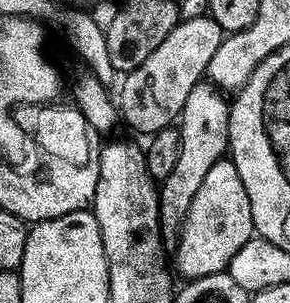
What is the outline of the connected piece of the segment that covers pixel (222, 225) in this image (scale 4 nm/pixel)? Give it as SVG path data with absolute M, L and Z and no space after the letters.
M230 158L218 160L201 181L201 190L197 190L183 229L179 231L178 241L174 245L174 271L178 275L180 272L184 281L228 271L233 254L237 254L237 250L241 250L241 246L245 246L245 242L255 235L253 210L249 194L245 194L245 185L241 182L241 174L237 174L237 166L233 166Z

